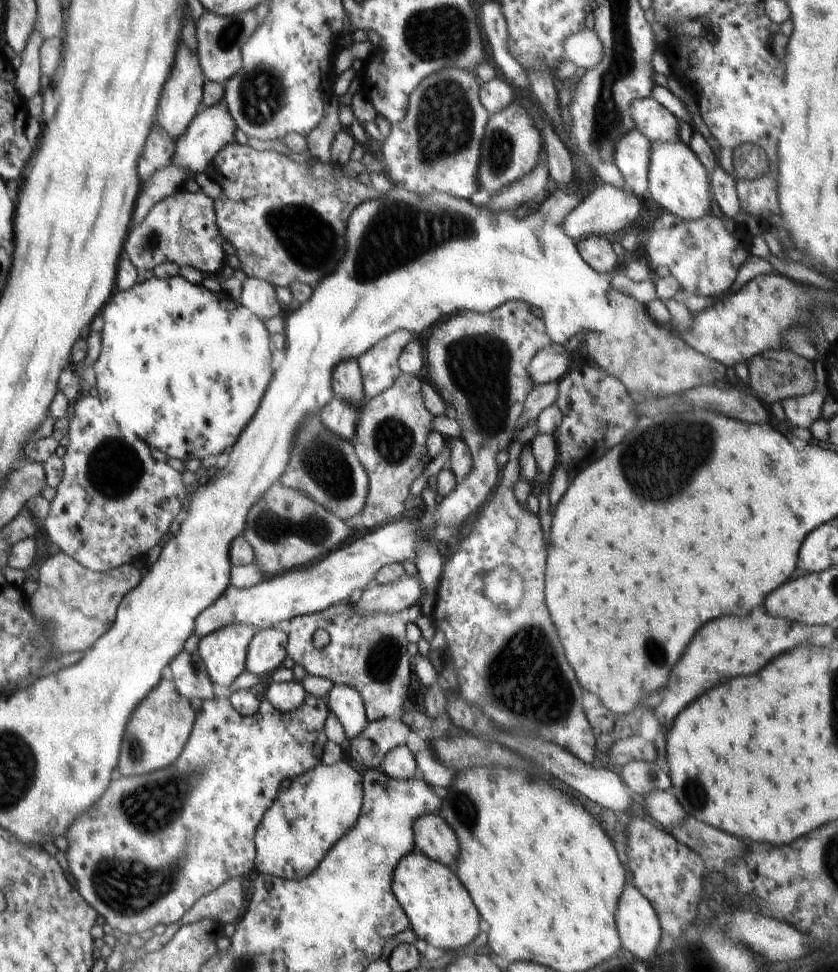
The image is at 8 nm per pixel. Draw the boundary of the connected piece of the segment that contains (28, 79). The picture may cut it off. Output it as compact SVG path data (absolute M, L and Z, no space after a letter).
M34 30L26 48L22 50L21 64L17 69L16 84L19 94L24 94L26 98L31 98L38 92L42 92L40 87L41 62L39 58L40 47L44 42L40 32Z

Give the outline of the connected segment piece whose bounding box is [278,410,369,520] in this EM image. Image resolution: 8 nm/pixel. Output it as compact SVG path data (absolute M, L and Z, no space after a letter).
M320 410L304 418L300 428L296 430L288 468L278 482L282 486L300 490L340 520L350 520L352 516L356 516L366 504L369 491L368 475L360 464L351 441L342 440L326 430L320 422Z

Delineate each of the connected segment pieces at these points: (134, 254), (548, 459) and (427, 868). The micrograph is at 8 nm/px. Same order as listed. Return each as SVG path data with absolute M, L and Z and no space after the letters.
M181 187L154 204L140 224L132 228L128 250L124 252L140 272L152 270L162 262L172 262L179 267L192 266L202 273L218 275L225 261L224 242L215 221L214 199L201 191L193 193Z
M538 434L529 445L537 464L536 480L539 480L543 487L551 480L555 466L558 464L556 442L553 435Z
M412 851L396 864L392 872L392 894L402 906L417 938L436 948L458 950L460 946L470 944L480 932L480 913L454 869L434 862L422 853Z

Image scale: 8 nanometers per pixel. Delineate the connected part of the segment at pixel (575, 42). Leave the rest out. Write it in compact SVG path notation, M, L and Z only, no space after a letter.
M584 29L564 40L564 60L574 66L596 68L604 58L604 46L594 30Z

